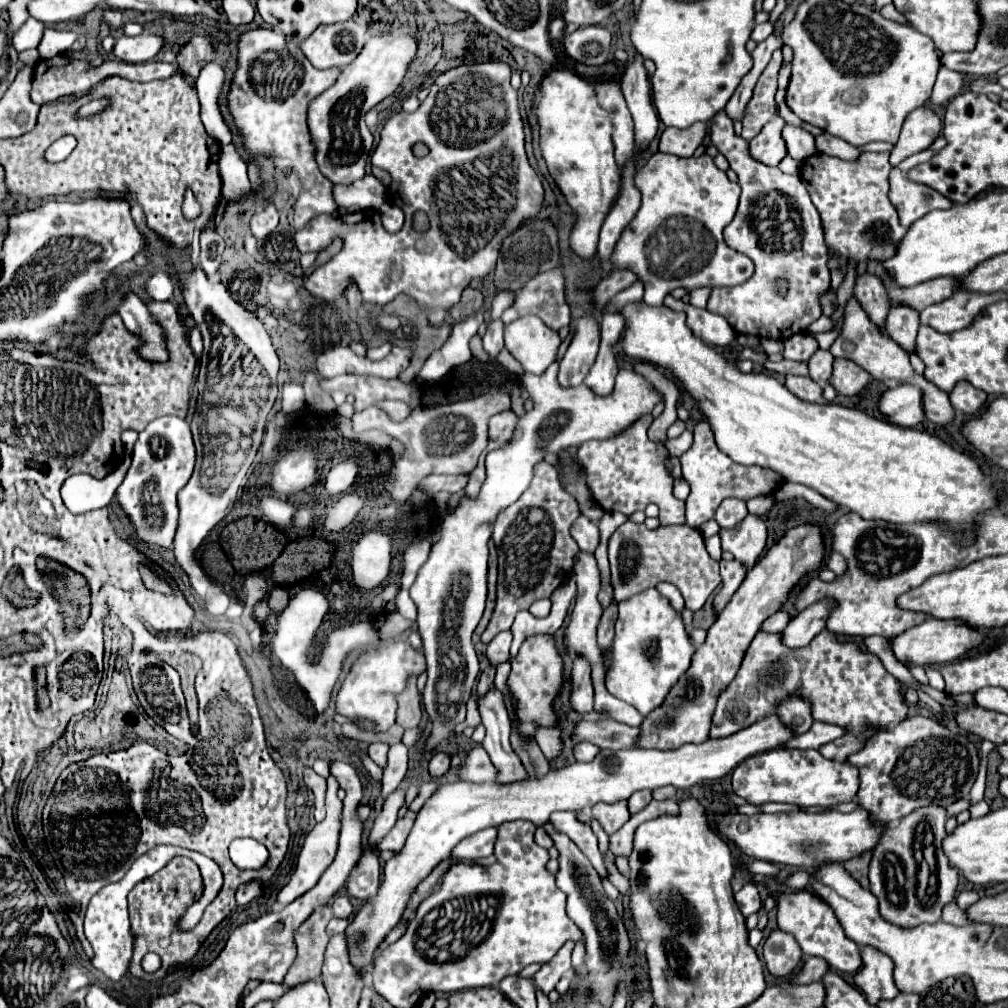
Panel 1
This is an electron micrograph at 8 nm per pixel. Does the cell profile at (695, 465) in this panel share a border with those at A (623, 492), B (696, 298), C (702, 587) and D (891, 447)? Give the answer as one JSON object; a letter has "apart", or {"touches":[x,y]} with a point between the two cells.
{"A":{"touches":[684,512]},"B":"apart","C":{"touches":[691,526]},"D":{"touches":[736,461]}}

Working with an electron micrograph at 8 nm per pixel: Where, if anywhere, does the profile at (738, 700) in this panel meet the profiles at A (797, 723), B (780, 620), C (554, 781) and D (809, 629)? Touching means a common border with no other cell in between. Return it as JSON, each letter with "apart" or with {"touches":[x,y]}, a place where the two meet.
{"A":{"touches":[801,695]},"B":{"touches":[770,632]},"C":{"touches":[741,729]},"D":{"touches":[798,647]}}

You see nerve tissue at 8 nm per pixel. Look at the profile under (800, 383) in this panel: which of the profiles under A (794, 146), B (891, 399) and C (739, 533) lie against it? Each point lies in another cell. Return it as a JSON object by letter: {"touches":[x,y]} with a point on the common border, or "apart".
{"A":"apart","B":"apart","C":"apart"}

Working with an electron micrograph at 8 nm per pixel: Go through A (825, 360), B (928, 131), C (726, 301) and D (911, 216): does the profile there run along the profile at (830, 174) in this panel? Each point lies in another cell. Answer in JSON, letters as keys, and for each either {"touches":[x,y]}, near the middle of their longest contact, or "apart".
{"A":"apart","B":{"touches":[889,160]},"C":{"touches":[815,209]},"D":{"touches":[891,202]}}

